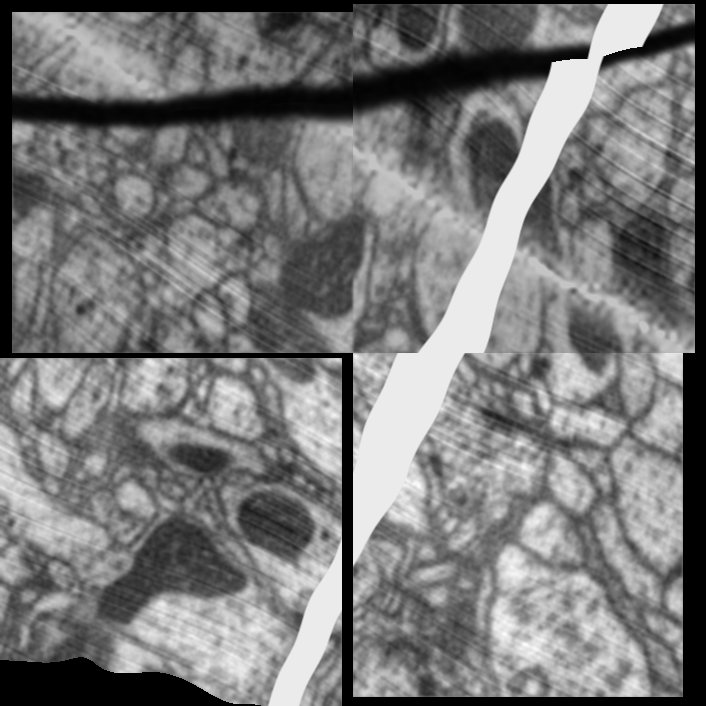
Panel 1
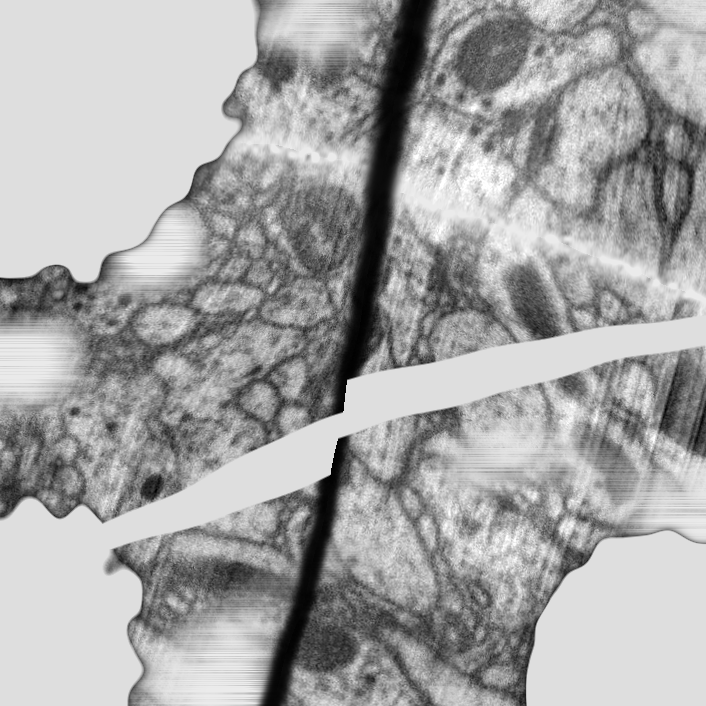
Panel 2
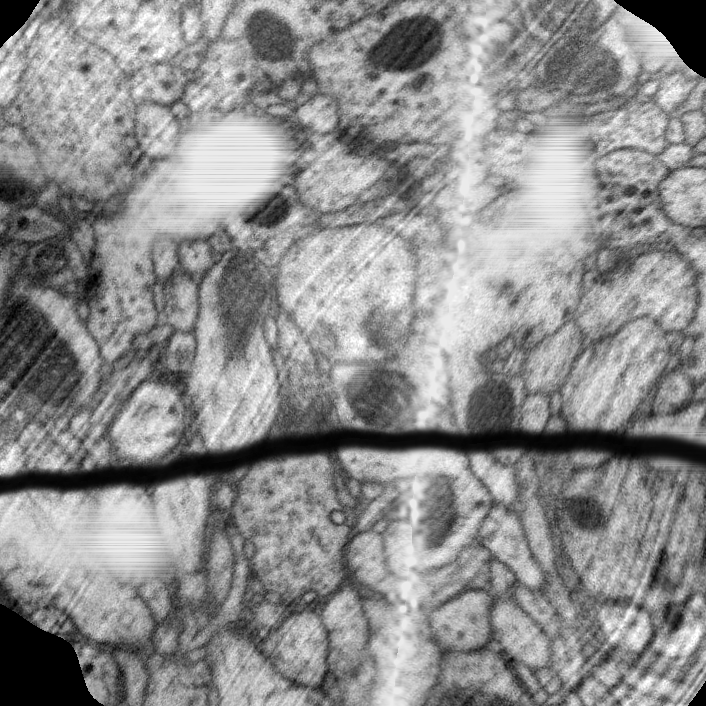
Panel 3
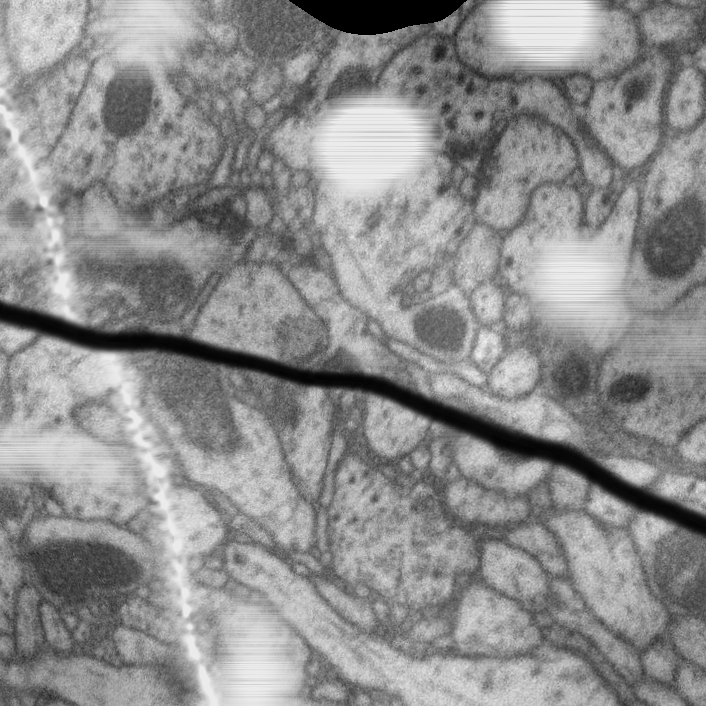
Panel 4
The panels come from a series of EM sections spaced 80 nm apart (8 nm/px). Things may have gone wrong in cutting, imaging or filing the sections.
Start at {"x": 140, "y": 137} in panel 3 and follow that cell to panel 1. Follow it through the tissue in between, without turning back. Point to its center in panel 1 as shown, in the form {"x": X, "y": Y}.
{"x": 133, "y": 195}

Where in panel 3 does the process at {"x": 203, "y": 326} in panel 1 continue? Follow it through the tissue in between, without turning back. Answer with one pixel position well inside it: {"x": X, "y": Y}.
{"x": 163, "y": 253}

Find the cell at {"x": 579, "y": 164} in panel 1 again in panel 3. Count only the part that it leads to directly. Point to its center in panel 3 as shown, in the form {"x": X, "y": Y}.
{"x": 534, "y": 415}

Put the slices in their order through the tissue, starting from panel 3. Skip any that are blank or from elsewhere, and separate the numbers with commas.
3, 4, 2, 1

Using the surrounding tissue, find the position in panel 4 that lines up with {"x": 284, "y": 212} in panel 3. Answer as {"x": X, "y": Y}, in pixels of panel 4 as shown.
{"x": 153, "y": 327}

